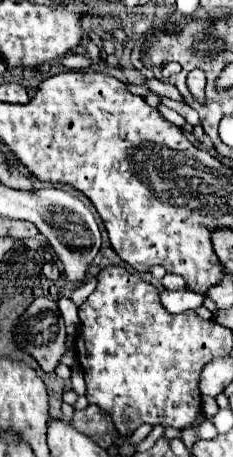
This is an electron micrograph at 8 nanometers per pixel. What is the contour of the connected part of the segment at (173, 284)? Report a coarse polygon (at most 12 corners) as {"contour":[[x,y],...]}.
{"contour":[[166,274],[162,286],[168,290],[186,288],[184,278],[176,274]]}

